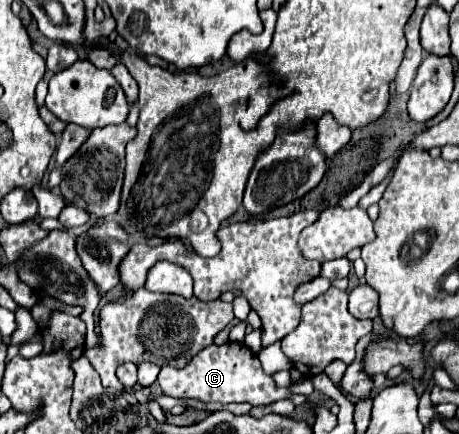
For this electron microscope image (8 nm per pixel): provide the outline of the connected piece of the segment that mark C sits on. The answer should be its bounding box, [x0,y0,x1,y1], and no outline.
[158,343,308,407]

